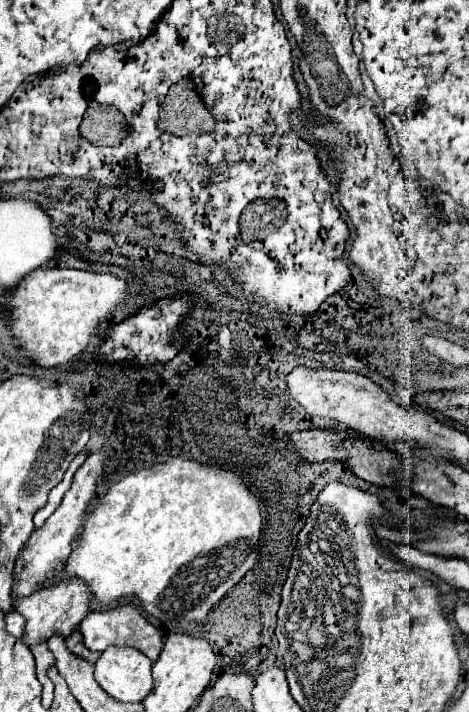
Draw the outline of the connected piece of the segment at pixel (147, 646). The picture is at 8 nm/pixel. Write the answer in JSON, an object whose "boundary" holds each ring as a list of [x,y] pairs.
{"boundary":[[[135,603],[117,605],[113,609],[105,609],[105,611],[91,611],[81,621],[81,635],[83,635],[83,643],[93,651],[103,651],[109,645],[117,645],[117,647],[127,645],[127,647],[135,647],[135,649],[143,651],[147,657],[151,657],[151,661],[155,661],[159,657],[161,647],[163,647],[163,633],[143,617],[143,613],[139,611],[139,607]]]}

